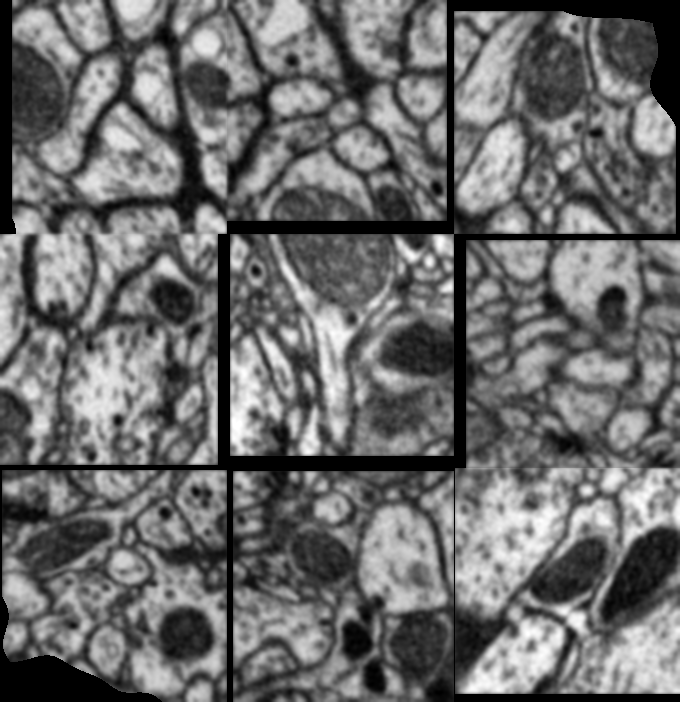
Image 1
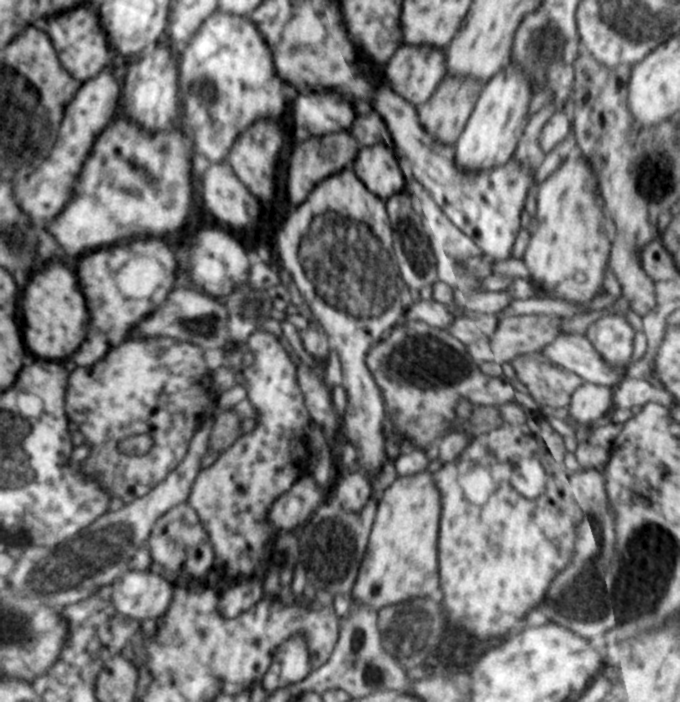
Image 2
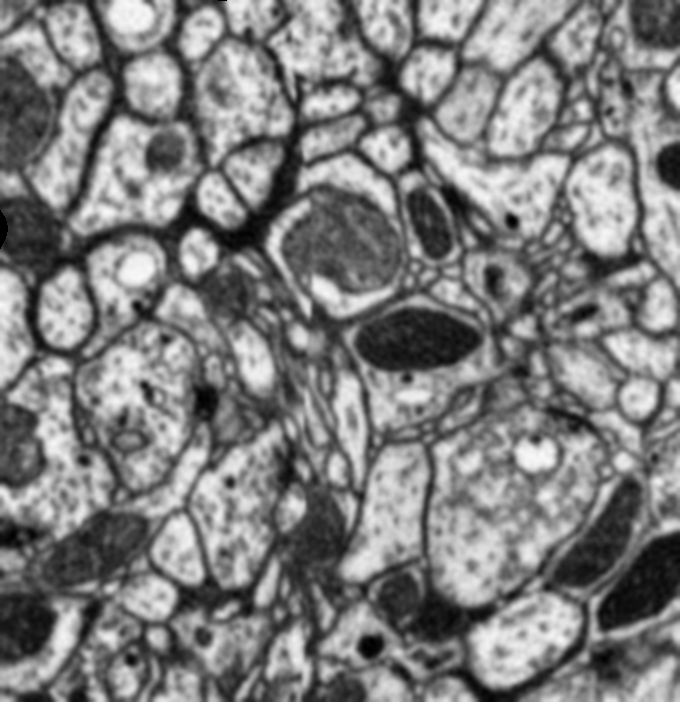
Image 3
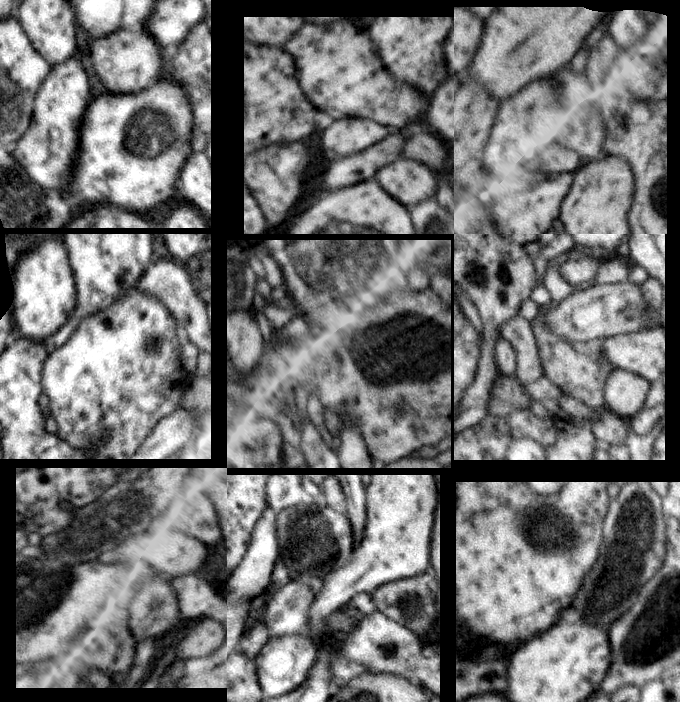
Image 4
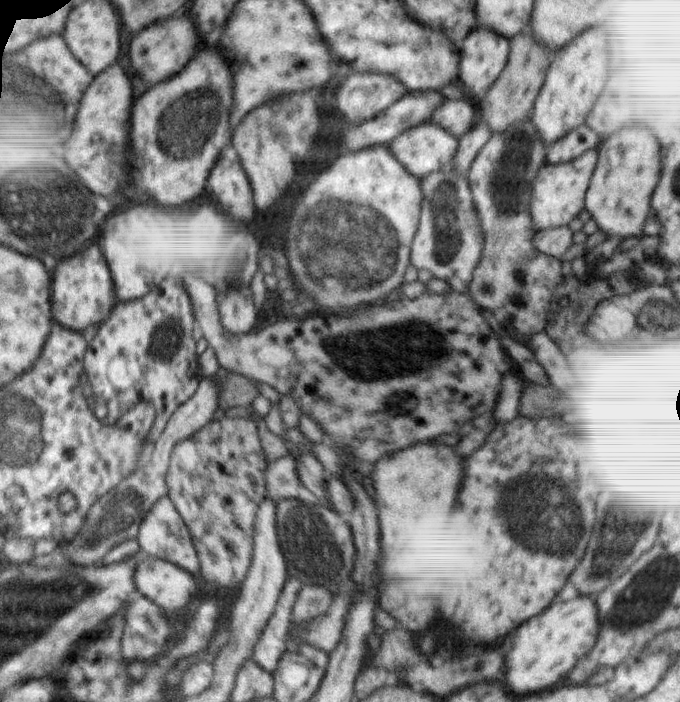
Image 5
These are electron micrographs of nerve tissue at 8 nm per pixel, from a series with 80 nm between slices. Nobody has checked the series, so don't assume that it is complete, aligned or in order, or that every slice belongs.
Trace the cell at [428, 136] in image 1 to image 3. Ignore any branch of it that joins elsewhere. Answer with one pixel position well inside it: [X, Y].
[463, 115]

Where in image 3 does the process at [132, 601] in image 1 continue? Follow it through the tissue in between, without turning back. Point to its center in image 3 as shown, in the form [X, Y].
[205, 649]

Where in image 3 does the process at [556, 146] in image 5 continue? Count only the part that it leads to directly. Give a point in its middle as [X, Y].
[567, 138]

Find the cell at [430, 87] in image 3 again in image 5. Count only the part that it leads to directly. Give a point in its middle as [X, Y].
[486, 54]

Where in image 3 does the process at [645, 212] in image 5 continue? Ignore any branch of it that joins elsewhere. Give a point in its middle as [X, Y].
[601, 188]

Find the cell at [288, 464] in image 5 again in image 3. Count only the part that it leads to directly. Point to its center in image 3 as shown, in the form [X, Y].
[294, 506]

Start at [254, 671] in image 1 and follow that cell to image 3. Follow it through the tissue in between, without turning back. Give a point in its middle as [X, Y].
[290, 653]

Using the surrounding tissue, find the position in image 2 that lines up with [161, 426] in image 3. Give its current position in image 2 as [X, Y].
[167, 425]

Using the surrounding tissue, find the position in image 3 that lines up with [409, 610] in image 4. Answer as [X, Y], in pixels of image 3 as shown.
[398, 598]

